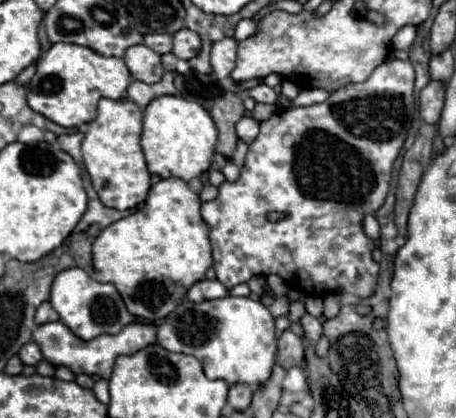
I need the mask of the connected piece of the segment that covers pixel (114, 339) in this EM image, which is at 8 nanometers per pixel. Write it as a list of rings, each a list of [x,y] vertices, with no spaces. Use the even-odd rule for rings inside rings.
[[[47,322],[47,324],[41,324],[35,328],[33,342],[39,344],[43,358],[47,362],[51,362],[53,366],[67,366],[75,374],[89,374],[89,376],[99,374],[101,378],[109,380],[115,358],[123,356],[123,354],[133,354],[139,348],[153,344],[157,340],[155,332],[157,332],[157,326],[153,326],[153,324],[133,322],[133,324],[125,326],[125,330],[121,330],[121,334],[115,334],[115,336],[101,334],[101,338],[93,338],[93,340],[85,342],[85,340],[77,338],[75,334],[71,334],[71,330],[63,322]]]

